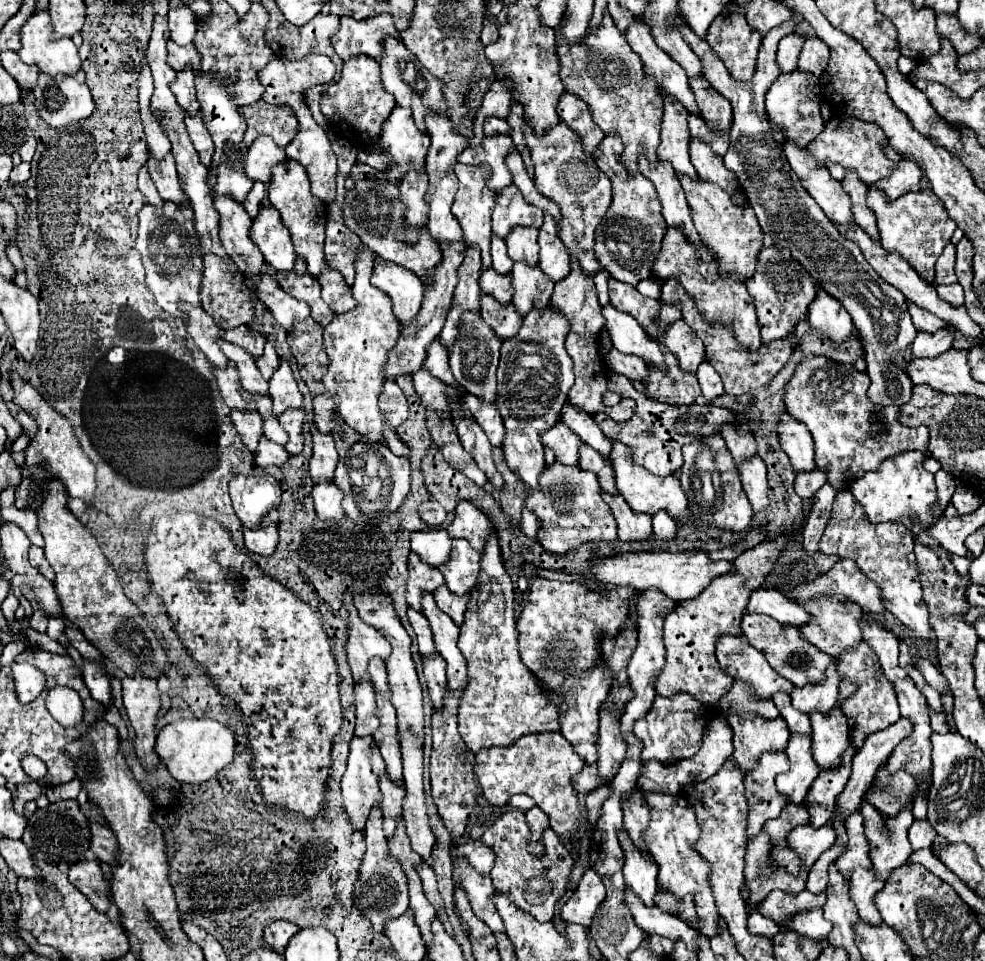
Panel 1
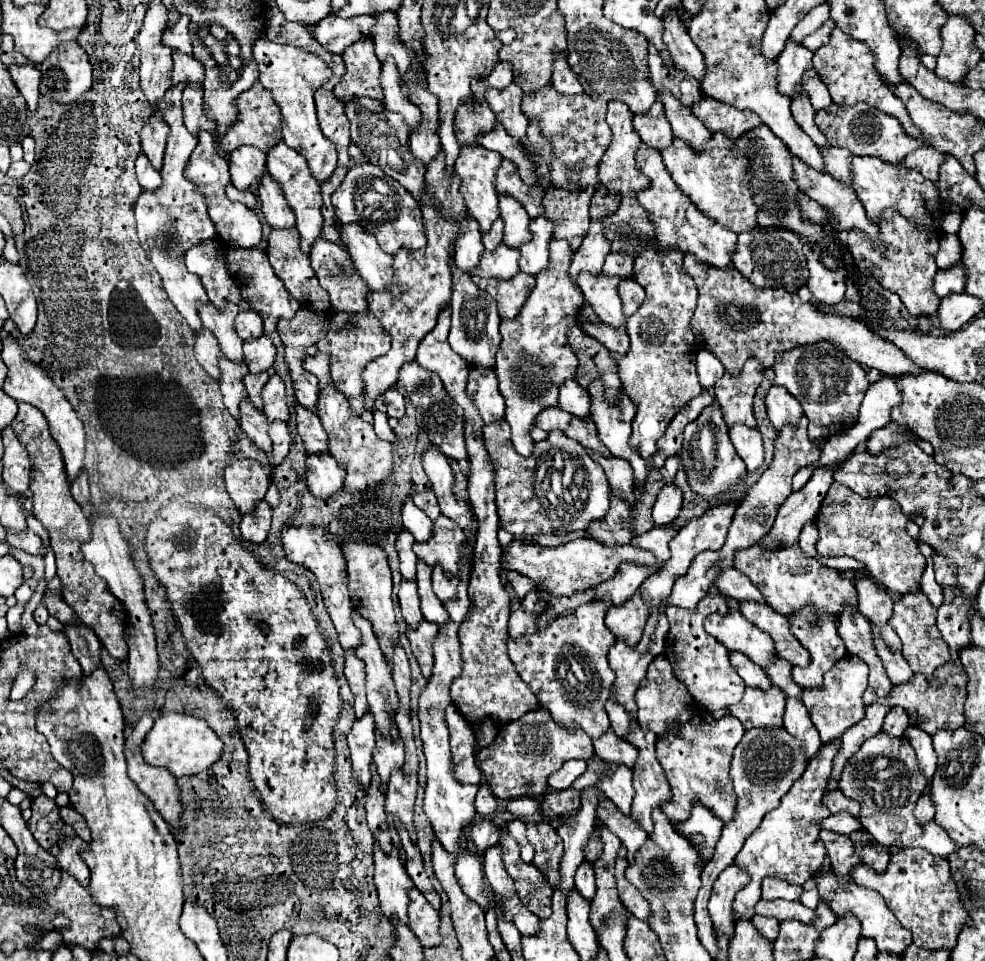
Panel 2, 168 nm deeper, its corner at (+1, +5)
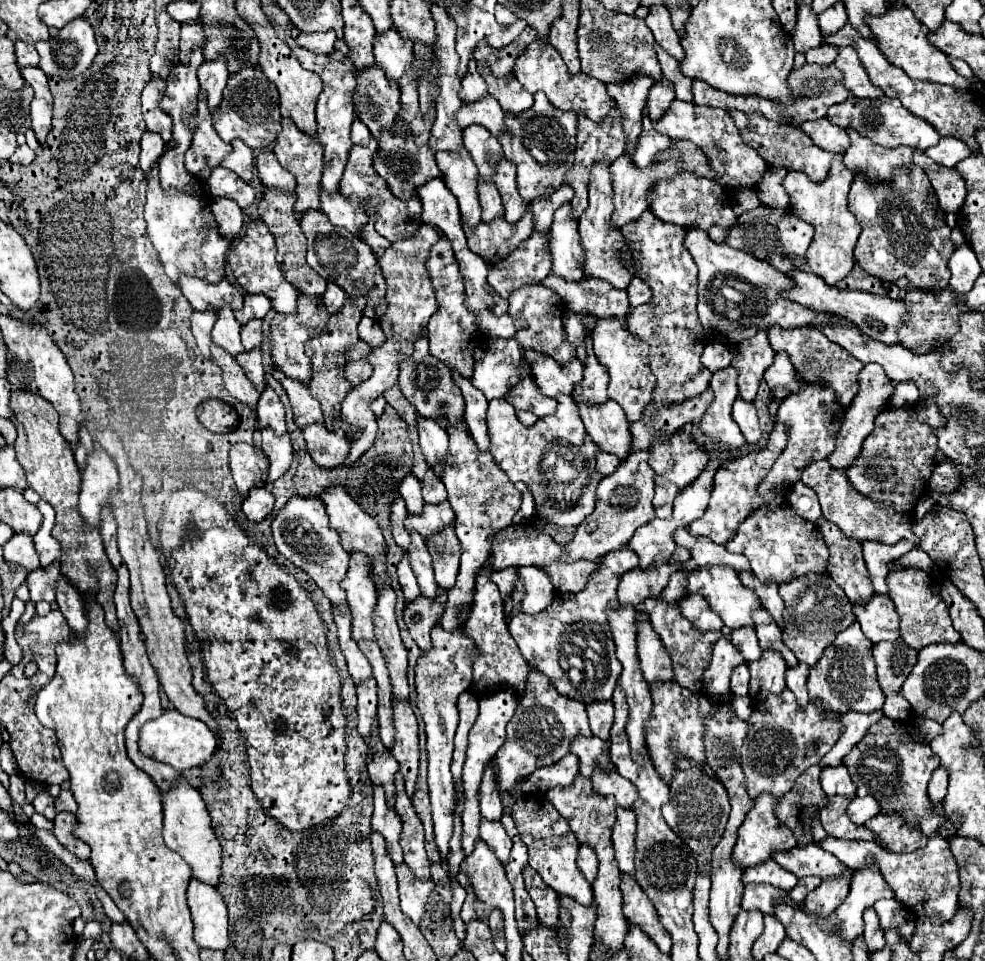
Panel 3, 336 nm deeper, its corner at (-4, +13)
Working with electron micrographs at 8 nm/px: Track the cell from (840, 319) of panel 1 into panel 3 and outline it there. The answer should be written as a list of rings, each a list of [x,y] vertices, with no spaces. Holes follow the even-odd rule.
[[[843,152],[835,154],[831,170],[823,182],[813,182],[803,172],[789,172],[783,180],[783,188],[791,198],[789,202],[791,214],[815,228],[807,254],[803,258],[793,256],[791,262],[795,264],[795,268],[803,272],[819,274],[831,286],[835,286],[839,280],[843,280],[851,272],[855,264],[853,248],[861,234],[861,226],[855,220],[855,216],[849,212],[849,202],[847,202],[847,190],[851,182],[853,182],[853,170],[849,170],[843,164]]]

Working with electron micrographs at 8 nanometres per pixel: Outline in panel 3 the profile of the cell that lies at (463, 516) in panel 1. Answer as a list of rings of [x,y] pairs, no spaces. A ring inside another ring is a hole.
[[[417,414],[417,422],[419,422],[417,428],[419,428],[419,444],[421,444],[421,450],[423,450],[423,456],[433,466],[435,474],[439,476],[443,468],[437,462],[437,458],[443,456],[443,454],[447,454],[447,446],[449,446],[447,432],[435,420],[423,418],[419,414]]]

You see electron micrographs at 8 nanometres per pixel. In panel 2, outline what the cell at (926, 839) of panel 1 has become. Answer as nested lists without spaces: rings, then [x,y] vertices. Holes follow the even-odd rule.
[[[924,794],[918,798],[916,802],[916,808],[914,808],[914,816],[918,820],[918,824],[924,824],[924,822],[930,822],[934,818],[934,806],[930,802],[930,794]]]

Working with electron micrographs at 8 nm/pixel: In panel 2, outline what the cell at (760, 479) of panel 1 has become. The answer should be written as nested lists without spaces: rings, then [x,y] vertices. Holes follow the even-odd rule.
[[[734,426],[734,430],[730,430],[730,440],[750,474],[764,464],[764,448],[758,430],[750,430],[748,426]]]

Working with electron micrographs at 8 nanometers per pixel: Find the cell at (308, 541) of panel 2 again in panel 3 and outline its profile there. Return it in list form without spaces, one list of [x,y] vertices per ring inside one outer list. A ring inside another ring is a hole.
[[[301,496],[291,498],[273,518],[271,530],[279,554],[283,554],[297,568],[305,570],[333,604],[345,602],[345,594],[339,584],[341,578],[345,578],[349,554],[341,546],[339,532],[329,526],[327,514],[323,510],[323,502],[319,498],[301,498]]]

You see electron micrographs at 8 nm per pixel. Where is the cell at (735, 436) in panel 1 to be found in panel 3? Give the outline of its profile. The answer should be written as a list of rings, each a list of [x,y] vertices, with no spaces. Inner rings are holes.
[[[759,330],[753,338],[747,338],[733,346],[733,362],[739,370],[739,394],[743,400],[751,402],[757,394],[763,372],[771,366],[775,352],[769,346],[767,330]]]

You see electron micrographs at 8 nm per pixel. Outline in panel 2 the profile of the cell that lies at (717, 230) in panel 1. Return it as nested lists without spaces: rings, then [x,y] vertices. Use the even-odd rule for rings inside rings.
[[[722,134],[712,136],[710,154],[694,154],[694,150],[686,150],[682,142],[674,140],[666,150],[662,150],[662,160],[672,180],[680,186],[680,190],[698,206],[702,214],[714,218],[734,234],[752,232],[758,226],[756,206],[752,202],[752,194],[748,190],[748,160],[732,150],[732,140],[722,138]]]

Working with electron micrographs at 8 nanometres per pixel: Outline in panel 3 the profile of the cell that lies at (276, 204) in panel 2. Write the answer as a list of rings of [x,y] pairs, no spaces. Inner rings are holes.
[[[263,150],[257,154],[255,158],[257,162],[257,170],[259,170],[259,178],[267,188],[277,188],[277,190],[295,190],[295,176],[289,174],[289,170],[285,170],[279,160],[275,158],[273,152]]]

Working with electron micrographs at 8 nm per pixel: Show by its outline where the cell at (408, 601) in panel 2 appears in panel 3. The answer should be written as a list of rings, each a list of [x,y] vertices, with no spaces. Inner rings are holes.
[[[403,556],[401,562],[397,564],[397,576],[399,576],[399,584],[401,584],[401,588],[403,588],[405,600],[407,600],[407,602],[413,602],[413,600],[421,594],[421,590],[419,590],[417,578],[415,578],[415,574],[413,574],[413,570],[411,570],[411,566],[409,566],[409,562],[407,562],[405,556]]]

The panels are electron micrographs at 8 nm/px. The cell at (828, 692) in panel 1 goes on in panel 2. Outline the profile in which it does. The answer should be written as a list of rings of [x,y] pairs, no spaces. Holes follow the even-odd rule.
[[[798,614],[798,618],[790,618],[790,630],[812,656],[808,668],[792,668],[794,682],[804,690],[822,688],[824,672],[828,672],[846,654],[842,638],[838,638],[836,632],[836,622],[832,618],[824,618],[824,622],[806,622],[806,618]]]

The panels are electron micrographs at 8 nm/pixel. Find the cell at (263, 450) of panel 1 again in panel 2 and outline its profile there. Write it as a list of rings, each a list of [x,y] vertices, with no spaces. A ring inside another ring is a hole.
[[[242,402],[242,430],[248,434],[248,438],[266,452],[266,456],[272,456],[272,442],[268,436],[270,424],[266,422],[264,414],[258,414],[250,402]]]

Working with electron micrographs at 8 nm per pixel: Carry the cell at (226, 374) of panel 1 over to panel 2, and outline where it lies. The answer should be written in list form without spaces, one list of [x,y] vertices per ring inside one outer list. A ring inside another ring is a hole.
[[[202,330],[196,334],[196,344],[194,344],[194,352],[196,352],[196,360],[198,364],[214,378],[214,380],[220,380],[220,356],[222,356],[222,350],[220,350],[220,344],[218,340],[214,338],[214,334],[210,334],[210,330]]]

